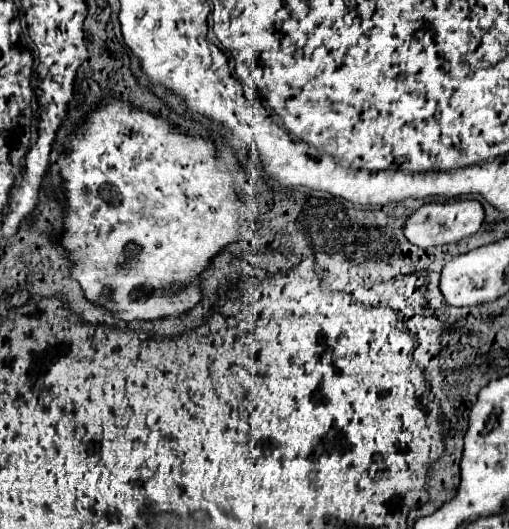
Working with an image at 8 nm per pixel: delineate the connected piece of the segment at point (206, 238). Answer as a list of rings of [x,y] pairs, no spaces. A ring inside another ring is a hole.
[[[104,99],[102,107],[88,115],[86,125],[70,137],[70,147],[58,163],[62,167],[68,203],[63,217],[62,245],[70,251],[72,279],[80,283],[90,301],[104,305],[126,323],[186,313],[202,299],[198,273],[208,267],[210,259],[222,247],[250,237],[250,227],[254,225],[252,211],[236,197],[232,173],[216,157],[212,141],[180,135],[174,125],[142,109],[132,109],[126,101]],[[126,243],[138,243],[142,247],[134,257],[136,267],[120,265],[126,257]],[[168,285],[180,285],[180,291],[166,295],[164,289]],[[104,289],[110,289],[108,299]]]

